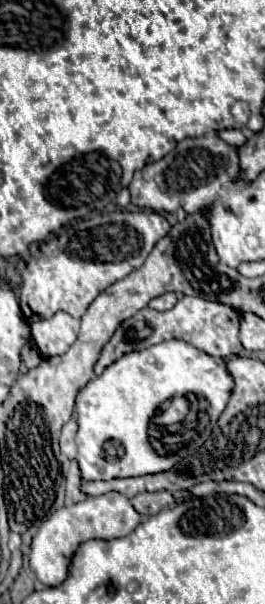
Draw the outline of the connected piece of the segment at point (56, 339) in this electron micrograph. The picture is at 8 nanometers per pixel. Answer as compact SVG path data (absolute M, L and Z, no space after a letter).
M57 312L49 320L33 322L31 338L41 358L65 354L77 338L77 320L65 312Z

